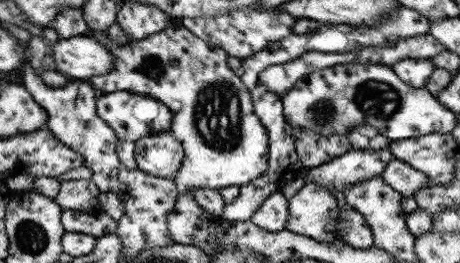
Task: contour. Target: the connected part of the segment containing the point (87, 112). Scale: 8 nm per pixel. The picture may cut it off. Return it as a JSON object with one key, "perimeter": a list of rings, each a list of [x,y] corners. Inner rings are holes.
{"perimeter":[[[25,62],[25,74],[23,74],[23,86],[34,98],[45,108],[50,116],[46,127],[63,144],[82,155],[86,166],[93,171],[92,181],[99,187],[103,194],[114,194],[119,189],[119,171],[122,164],[118,160],[116,146],[118,143],[117,134],[109,127],[105,120],[97,115],[97,90],[93,90],[88,81],[69,80],[65,85],[53,89],[43,82],[31,63]]]}

